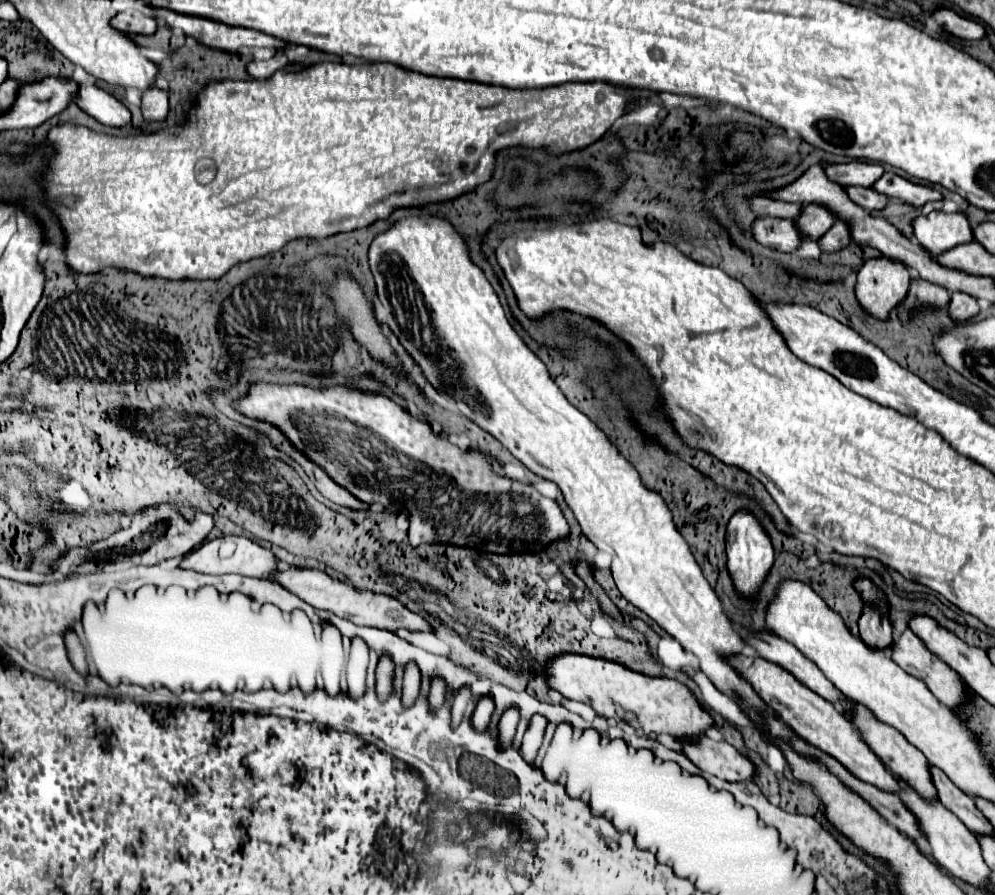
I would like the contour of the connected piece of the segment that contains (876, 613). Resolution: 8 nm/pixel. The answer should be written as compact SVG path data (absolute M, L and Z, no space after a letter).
M858 580L854 584L862 594L866 608L860 618L860 638L868 648L886 650L892 646L892 626L888 622L888 604L886 596L872 586L870 580Z

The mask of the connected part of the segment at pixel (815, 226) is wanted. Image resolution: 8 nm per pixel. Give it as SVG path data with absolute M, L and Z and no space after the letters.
M806 204L802 208L802 216L798 216L794 224L798 224L798 228L802 228L802 232L810 236L810 240L818 240L834 222L836 216L830 208L822 204Z

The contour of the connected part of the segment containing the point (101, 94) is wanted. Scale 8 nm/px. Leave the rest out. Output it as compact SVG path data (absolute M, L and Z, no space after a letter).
M80 82L74 102L88 112L90 116L94 116L98 122L112 126L112 128L120 128L124 124L128 124L132 120L128 108L118 102L110 92L106 92L104 88L90 84L90 82Z

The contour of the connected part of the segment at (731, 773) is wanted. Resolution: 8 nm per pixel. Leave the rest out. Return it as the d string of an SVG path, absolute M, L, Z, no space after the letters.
M706 736L698 748L692 748L692 744L682 744L686 750L686 756L704 772L714 774L716 778L722 778L726 782L748 782L756 776L756 766L752 760L744 754L740 754L732 744L728 742L714 742Z

